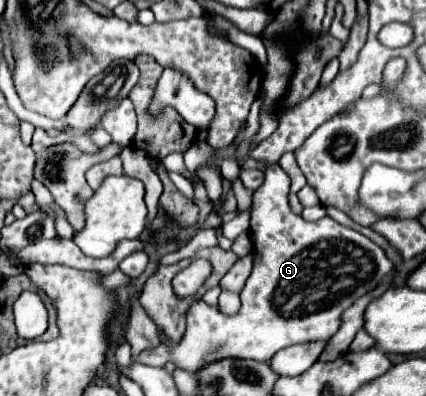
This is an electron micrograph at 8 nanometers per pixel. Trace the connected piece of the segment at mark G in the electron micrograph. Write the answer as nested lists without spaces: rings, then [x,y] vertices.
[[[278,163],[270,165],[264,175],[262,187],[254,193],[250,219],[258,257],[252,275],[240,291],[240,311],[224,315],[218,307],[204,303],[204,299],[194,299],[186,315],[184,337],[174,345],[146,351],[136,361],[154,367],[174,363],[178,369],[196,375],[220,359],[270,361],[282,347],[328,341],[340,327],[342,311],[358,297],[374,291],[392,271],[394,265],[384,249],[356,229],[344,227],[330,217],[308,223],[294,215],[288,207],[290,177]]]

